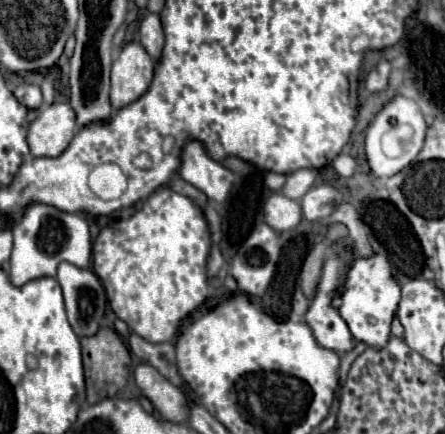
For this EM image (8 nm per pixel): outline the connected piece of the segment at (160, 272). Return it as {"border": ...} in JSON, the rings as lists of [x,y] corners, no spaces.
{"border":[[[159,189],[129,219],[101,229],[93,243],[93,271],[107,291],[109,307],[133,333],[149,343],[169,343],[179,323],[209,295],[209,251],[211,237],[201,207],[185,195]]]}

